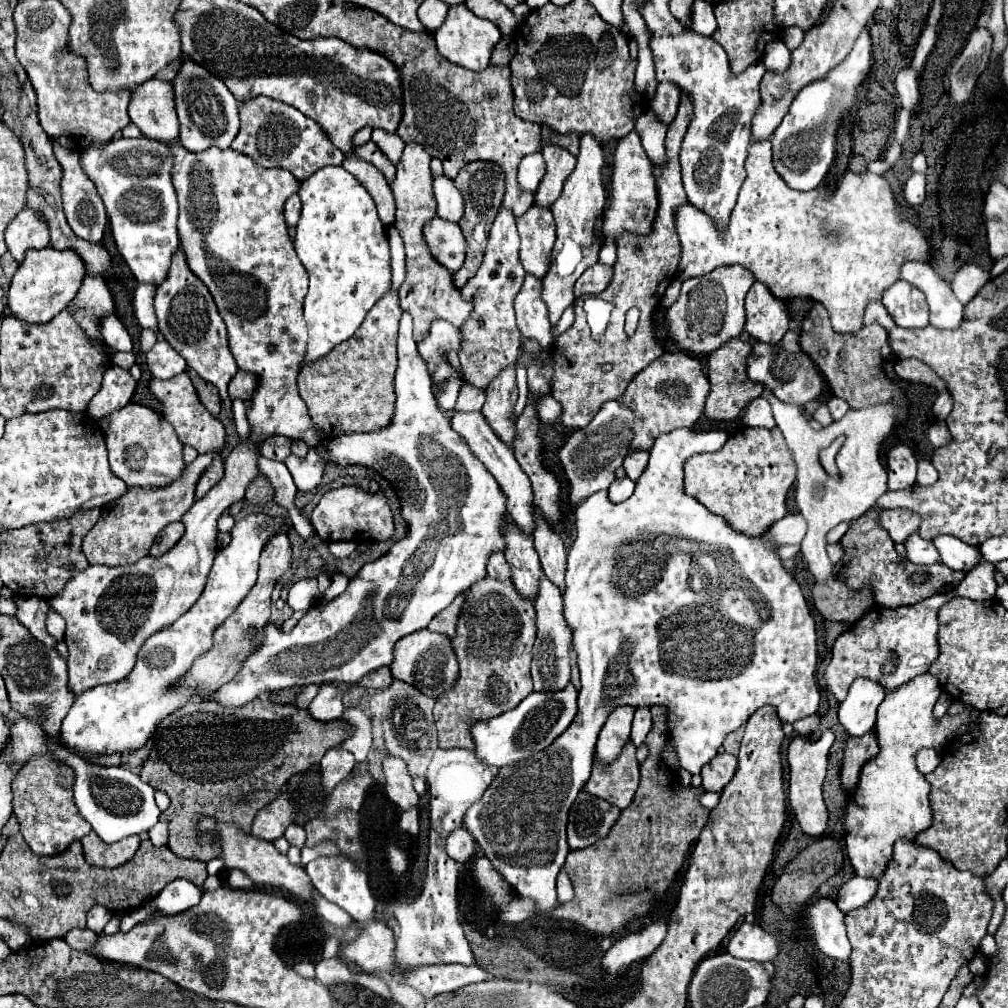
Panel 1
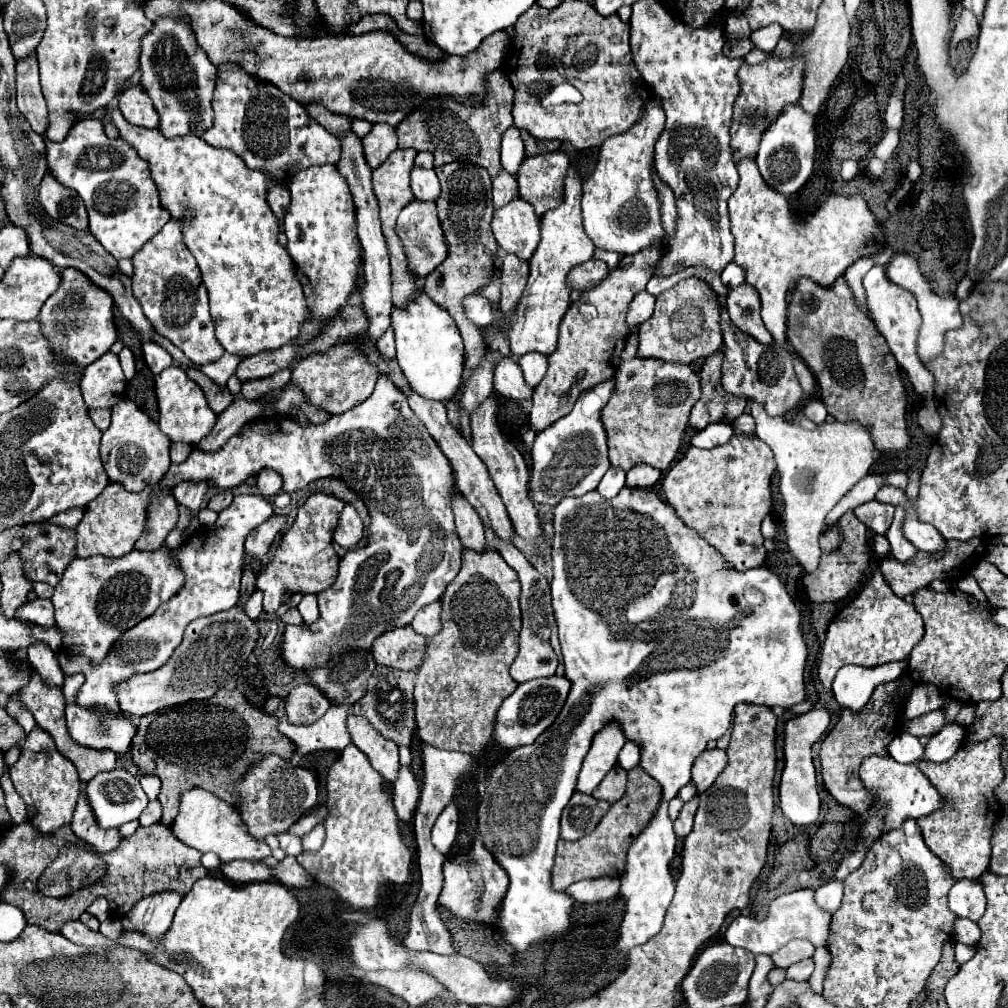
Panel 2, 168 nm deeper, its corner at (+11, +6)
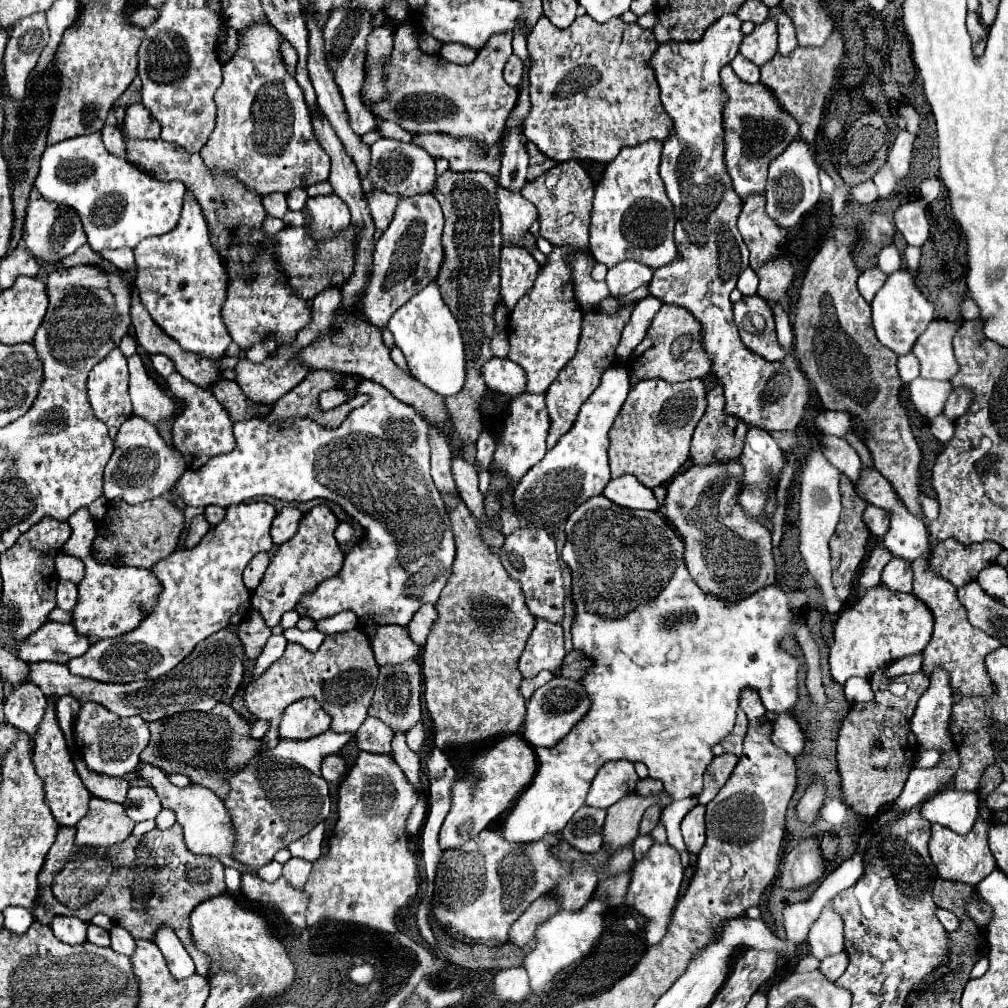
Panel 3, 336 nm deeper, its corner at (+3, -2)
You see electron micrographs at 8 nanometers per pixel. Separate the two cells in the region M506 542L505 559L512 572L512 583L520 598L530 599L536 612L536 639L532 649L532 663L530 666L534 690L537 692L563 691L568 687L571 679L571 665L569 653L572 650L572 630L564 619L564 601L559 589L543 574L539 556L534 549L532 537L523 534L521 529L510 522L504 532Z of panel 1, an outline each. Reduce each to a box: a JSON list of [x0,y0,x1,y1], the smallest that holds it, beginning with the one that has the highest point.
[[504,522,544,603],[530,576,572,692]]

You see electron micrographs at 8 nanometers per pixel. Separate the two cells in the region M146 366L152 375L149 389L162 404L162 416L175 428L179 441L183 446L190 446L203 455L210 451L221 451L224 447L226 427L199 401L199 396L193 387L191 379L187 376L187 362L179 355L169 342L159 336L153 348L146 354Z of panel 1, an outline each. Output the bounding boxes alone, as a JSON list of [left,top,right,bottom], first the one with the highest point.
[[146,336,188,380],[149,373,226,455]]

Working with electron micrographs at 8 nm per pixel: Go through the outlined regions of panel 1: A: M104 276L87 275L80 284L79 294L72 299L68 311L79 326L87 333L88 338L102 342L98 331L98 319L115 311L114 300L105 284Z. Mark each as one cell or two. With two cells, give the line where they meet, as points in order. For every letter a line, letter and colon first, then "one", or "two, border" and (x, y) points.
A: one

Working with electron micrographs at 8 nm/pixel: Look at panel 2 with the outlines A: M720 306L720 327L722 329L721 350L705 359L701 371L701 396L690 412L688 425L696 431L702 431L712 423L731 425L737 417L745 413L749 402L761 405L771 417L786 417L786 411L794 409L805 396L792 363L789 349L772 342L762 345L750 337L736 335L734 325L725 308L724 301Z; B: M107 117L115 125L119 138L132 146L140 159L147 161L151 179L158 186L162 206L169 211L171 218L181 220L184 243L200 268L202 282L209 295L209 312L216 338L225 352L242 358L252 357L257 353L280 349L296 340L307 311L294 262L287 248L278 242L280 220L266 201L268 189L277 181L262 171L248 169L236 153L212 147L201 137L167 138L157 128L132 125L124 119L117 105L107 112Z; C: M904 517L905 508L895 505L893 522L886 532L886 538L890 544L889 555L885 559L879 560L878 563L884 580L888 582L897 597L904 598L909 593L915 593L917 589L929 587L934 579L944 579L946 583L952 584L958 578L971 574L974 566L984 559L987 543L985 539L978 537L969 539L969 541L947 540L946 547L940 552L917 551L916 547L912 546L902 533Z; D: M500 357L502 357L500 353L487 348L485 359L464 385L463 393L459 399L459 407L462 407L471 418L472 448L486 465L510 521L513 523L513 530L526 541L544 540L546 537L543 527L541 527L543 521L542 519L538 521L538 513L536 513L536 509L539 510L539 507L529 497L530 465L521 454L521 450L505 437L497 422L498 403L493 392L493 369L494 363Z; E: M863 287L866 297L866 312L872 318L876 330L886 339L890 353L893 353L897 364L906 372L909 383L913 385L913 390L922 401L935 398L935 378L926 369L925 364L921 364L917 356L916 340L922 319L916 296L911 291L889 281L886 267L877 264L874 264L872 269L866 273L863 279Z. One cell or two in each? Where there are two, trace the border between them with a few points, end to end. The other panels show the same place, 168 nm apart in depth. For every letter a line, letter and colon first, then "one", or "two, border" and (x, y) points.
A: two, border (720, 351), (722, 354), (721, 387), (725, 392), (746, 398), (749, 401)
B: one
C: two, border (917, 551), (903, 562), (895, 560), (890, 553)
D: two, border (493, 393), (475, 409), (471, 418)
E: one

